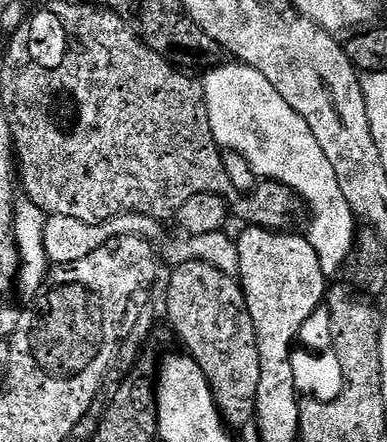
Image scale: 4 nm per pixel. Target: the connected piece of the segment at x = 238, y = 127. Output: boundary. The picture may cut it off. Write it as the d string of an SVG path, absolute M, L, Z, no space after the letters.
M228 63L208 69L201 80L213 141L222 150L242 155L257 178L274 180L297 192L308 211L309 208L313 211L307 238L315 254L319 254L323 274L333 278L340 268L342 271L346 267L353 251L355 217L348 210L337 212L339 193L334 187L333 171L325 161L323 150L319 150L319 142L315 142L311 126L307 126L307 122L303 122L287 102L283 102L279 90L275 90L259 70L249 64Z

